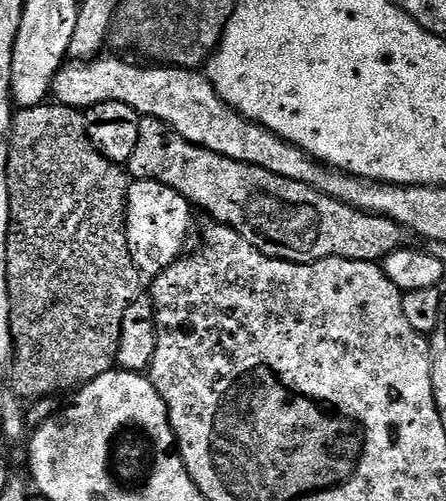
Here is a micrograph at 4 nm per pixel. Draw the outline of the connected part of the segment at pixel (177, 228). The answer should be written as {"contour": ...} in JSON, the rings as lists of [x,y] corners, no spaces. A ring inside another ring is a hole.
{"contour":[[[150,180],[129,183],[126,205],[128,253],[132,255],[132,265],[141,277],[155,278],[180,259],[185,251],[184,243],[188,240],[192,213],[193,206],[165,185]]]}

